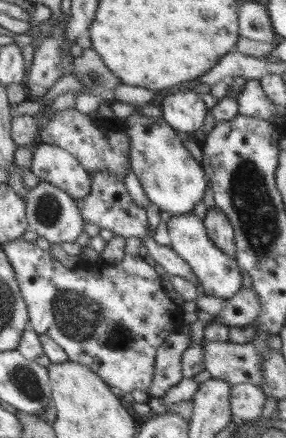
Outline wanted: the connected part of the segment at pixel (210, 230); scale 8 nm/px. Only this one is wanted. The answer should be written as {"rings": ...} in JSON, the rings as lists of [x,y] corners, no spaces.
{"rings":[[[217,208],[208,209],[203,224],[208,237],[213,241],[216,248],[221,249],[223,254],[236,258],[237,248],[234,230],[227,215]]]}

